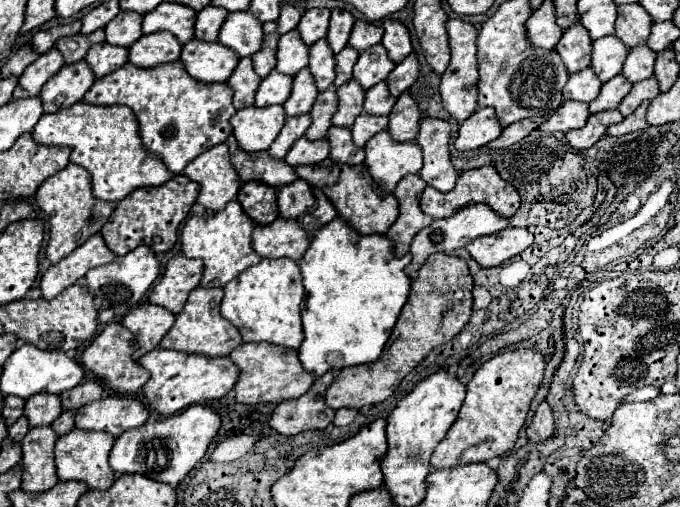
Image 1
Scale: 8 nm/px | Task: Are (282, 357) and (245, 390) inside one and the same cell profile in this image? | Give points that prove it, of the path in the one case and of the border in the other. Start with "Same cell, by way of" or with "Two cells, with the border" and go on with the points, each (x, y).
Same cell, by way of (256, 379), (244, 389)

